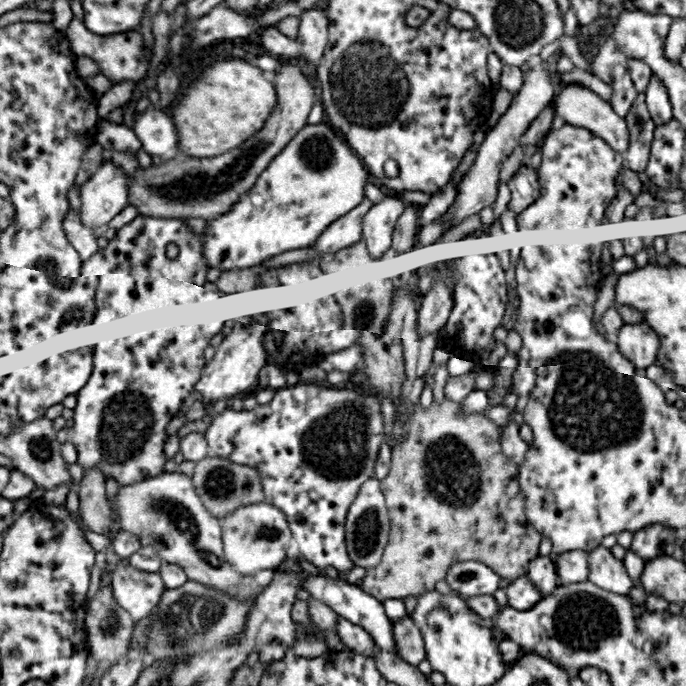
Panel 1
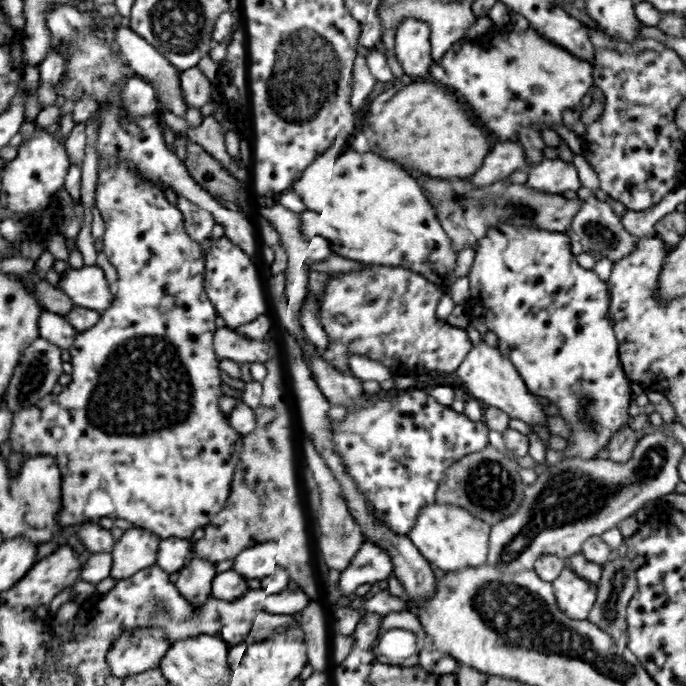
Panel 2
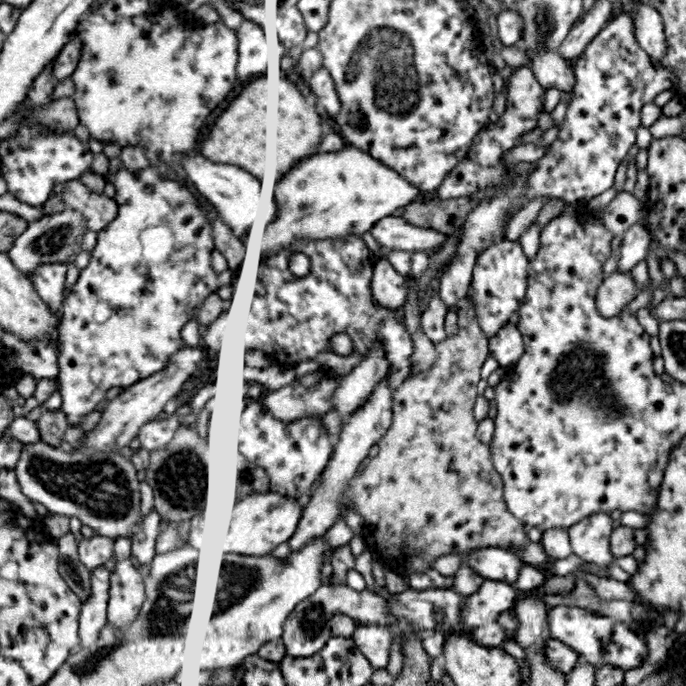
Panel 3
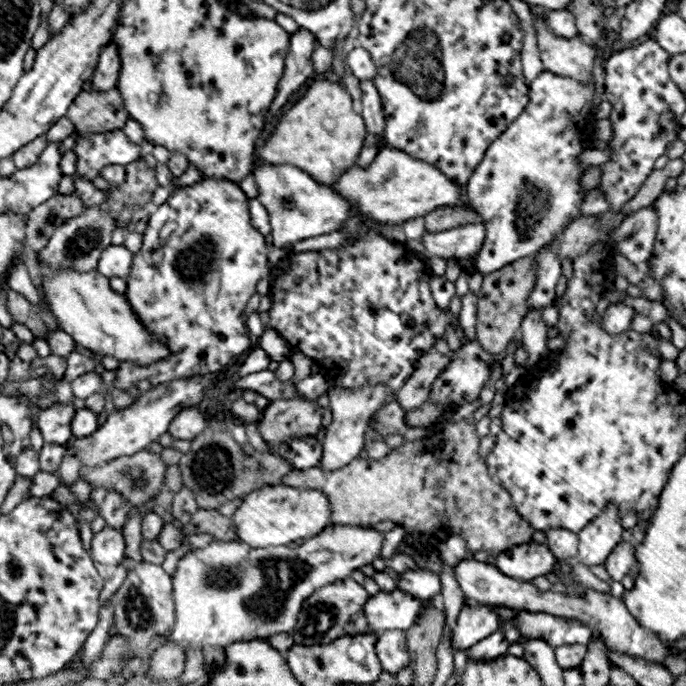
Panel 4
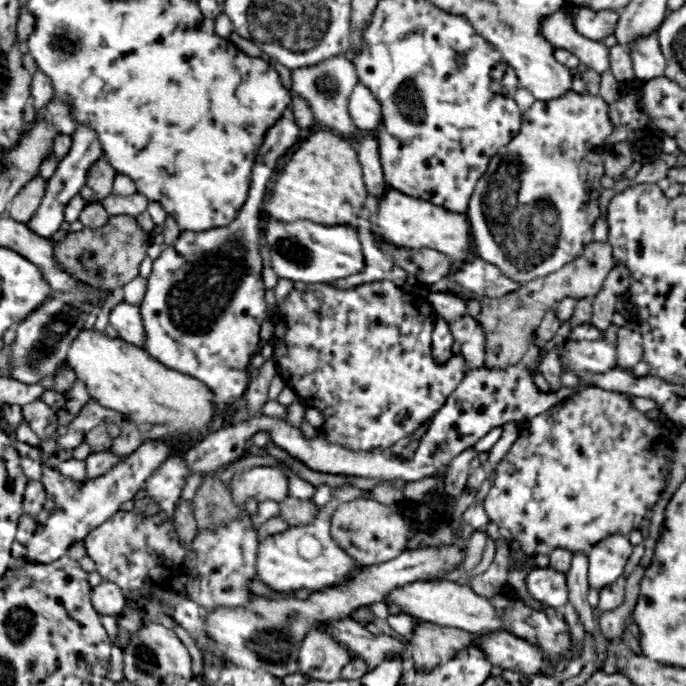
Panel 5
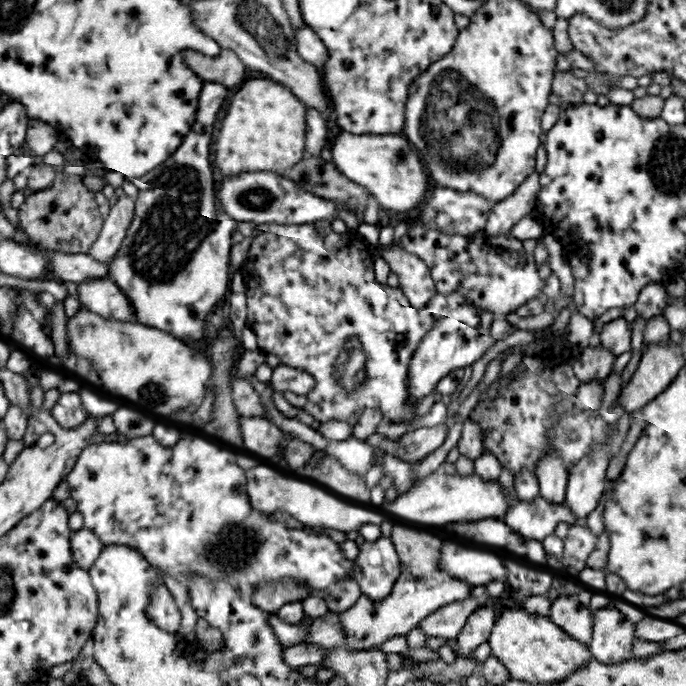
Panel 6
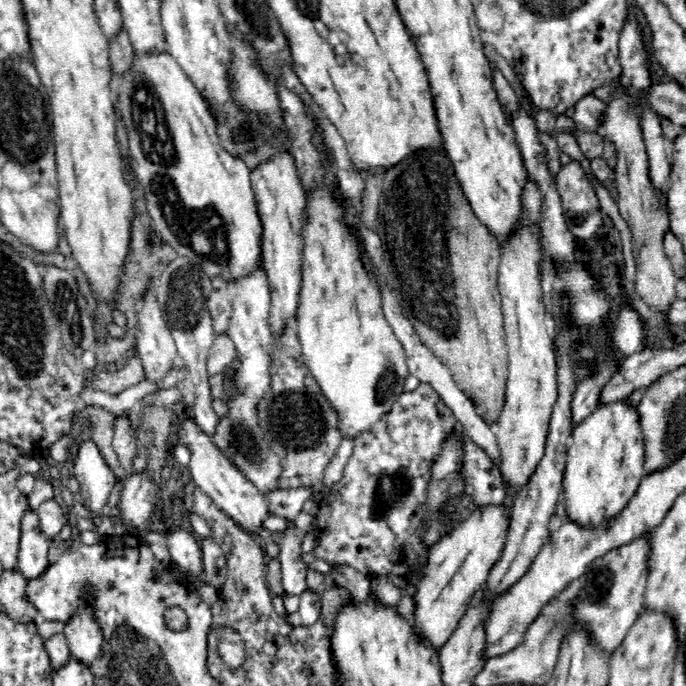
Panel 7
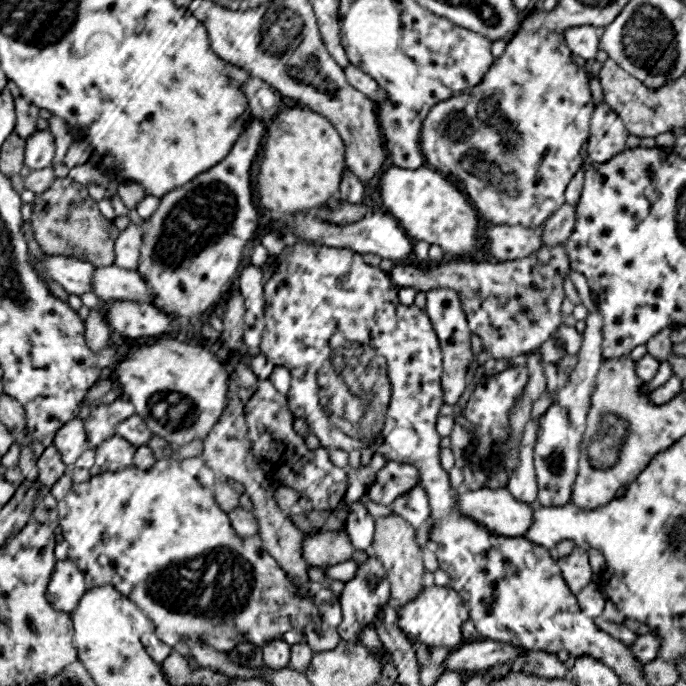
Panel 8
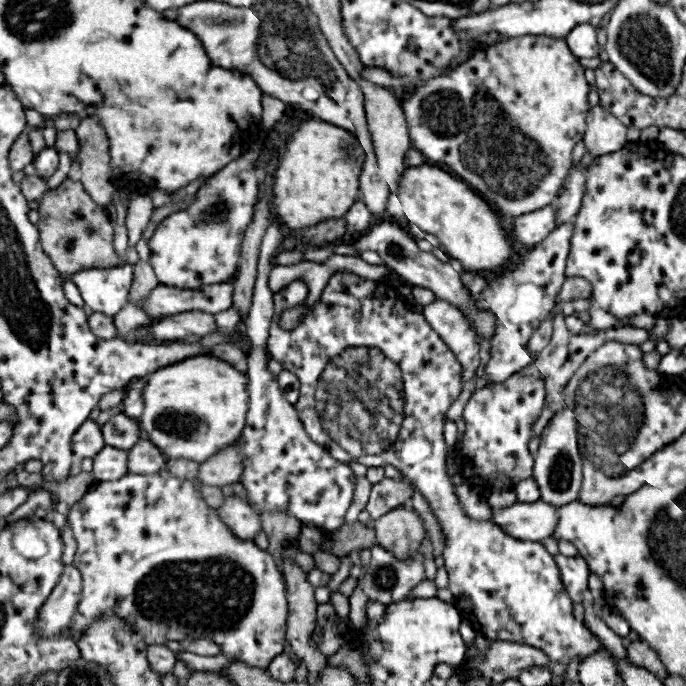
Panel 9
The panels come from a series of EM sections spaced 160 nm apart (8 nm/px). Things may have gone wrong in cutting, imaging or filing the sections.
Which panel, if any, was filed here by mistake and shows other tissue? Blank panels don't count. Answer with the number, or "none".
7

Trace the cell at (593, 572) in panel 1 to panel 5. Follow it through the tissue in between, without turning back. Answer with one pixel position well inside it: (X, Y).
(606, 560)

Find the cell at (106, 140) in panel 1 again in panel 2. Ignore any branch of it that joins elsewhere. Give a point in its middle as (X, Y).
(552, 177)

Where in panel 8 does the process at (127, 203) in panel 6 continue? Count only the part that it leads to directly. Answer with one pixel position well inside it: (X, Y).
(130, 243)

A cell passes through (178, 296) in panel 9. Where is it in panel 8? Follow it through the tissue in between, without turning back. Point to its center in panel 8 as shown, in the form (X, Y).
(112, 283)

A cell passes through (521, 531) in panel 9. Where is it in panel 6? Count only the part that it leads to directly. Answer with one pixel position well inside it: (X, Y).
(438, 498)

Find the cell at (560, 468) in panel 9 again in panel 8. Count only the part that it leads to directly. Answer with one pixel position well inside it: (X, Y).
(559, 430)

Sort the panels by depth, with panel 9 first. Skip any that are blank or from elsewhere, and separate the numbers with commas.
9, 8, 6, 5, 4, 3, 2, 1

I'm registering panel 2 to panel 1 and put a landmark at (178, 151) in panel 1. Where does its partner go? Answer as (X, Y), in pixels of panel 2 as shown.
(501, 169)

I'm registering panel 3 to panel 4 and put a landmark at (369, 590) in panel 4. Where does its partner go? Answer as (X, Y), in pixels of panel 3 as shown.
(355, 591)

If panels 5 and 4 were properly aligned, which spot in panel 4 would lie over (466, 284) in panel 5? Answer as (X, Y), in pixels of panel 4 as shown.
(468, 247)

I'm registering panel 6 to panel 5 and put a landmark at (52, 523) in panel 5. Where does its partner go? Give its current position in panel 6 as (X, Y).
(37, 462)

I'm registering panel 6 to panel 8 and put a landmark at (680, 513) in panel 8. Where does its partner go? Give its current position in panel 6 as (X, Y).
(678, 488)

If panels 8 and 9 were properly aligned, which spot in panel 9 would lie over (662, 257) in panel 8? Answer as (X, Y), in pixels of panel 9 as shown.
(656, 250)

